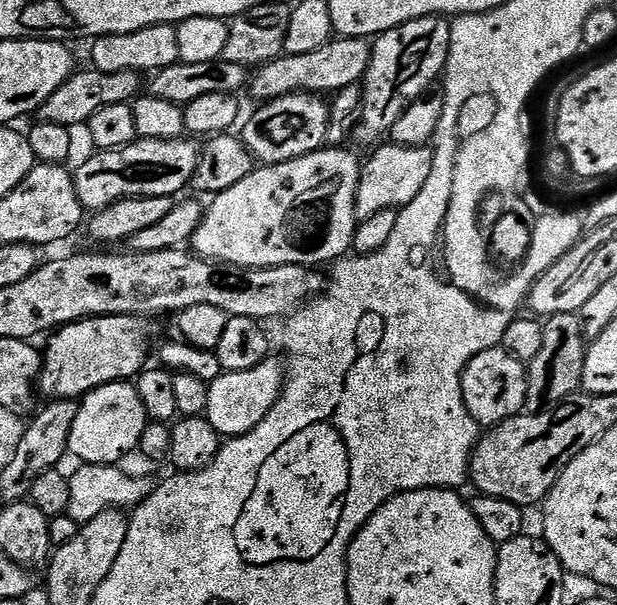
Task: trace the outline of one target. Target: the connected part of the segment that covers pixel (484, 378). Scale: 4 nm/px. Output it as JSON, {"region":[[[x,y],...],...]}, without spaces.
{"region":[[[501,347],[481,351],[463,372],[463,402],[480,427],[494,427],[510,417],[518,417],[527,404],[527,370],[522,361],[513,359]]]}

